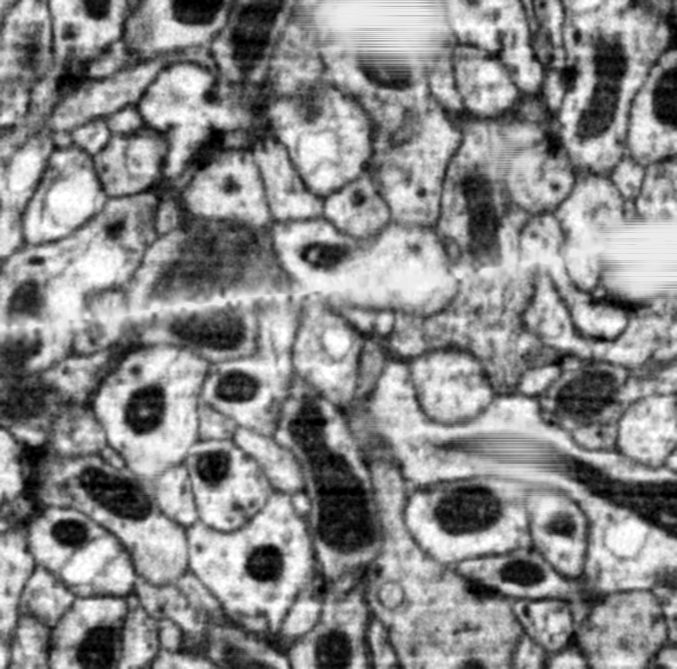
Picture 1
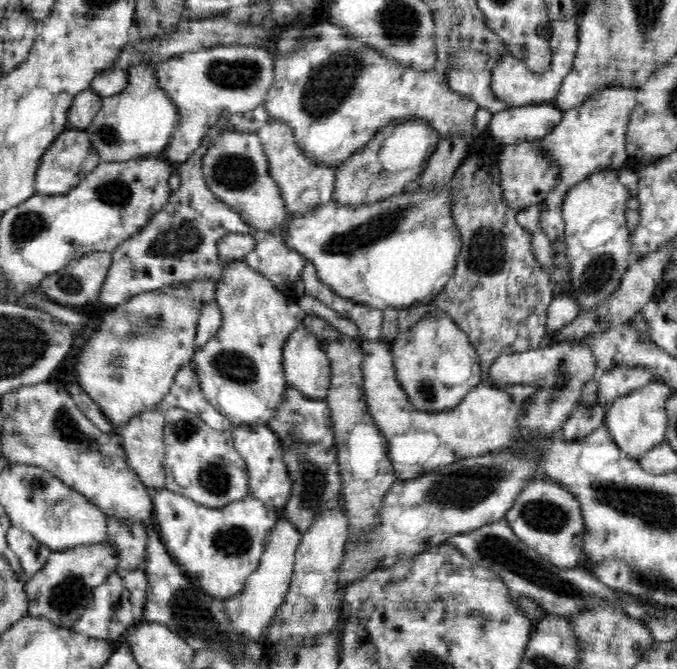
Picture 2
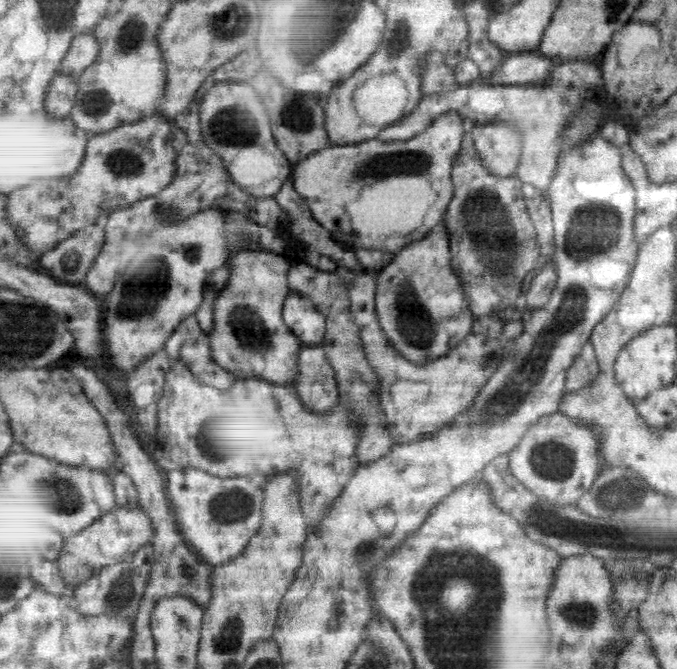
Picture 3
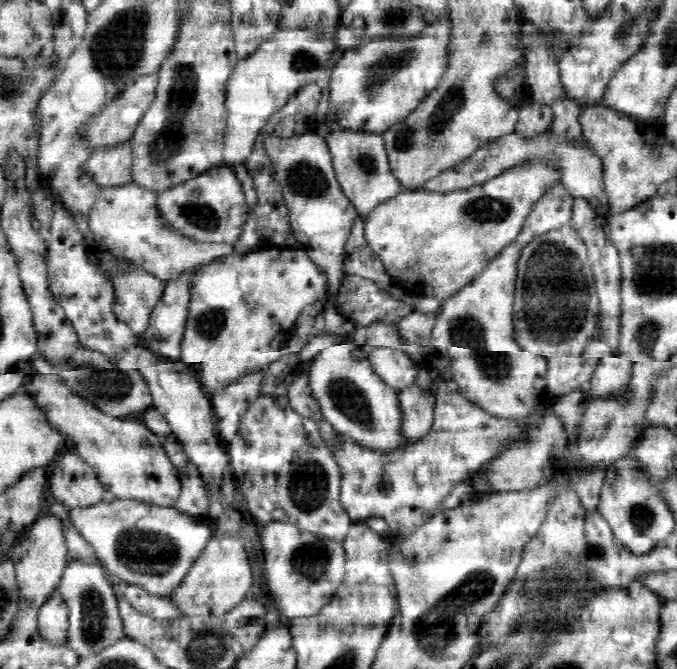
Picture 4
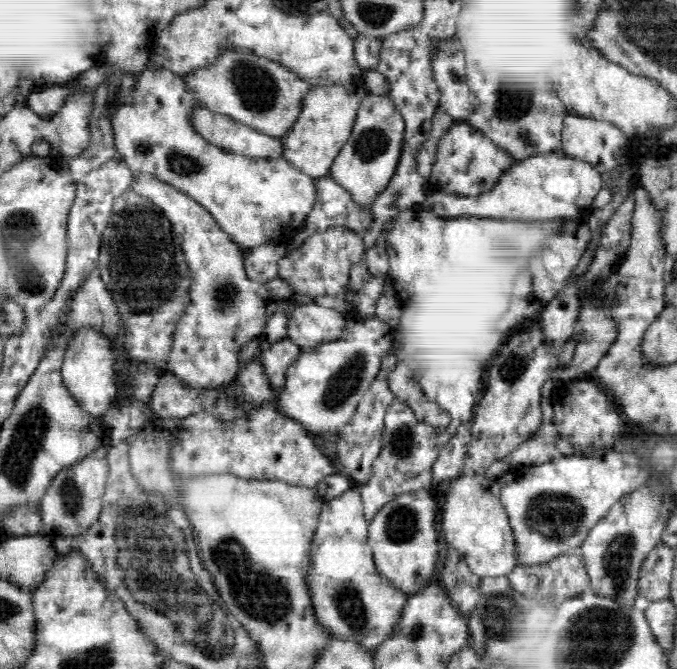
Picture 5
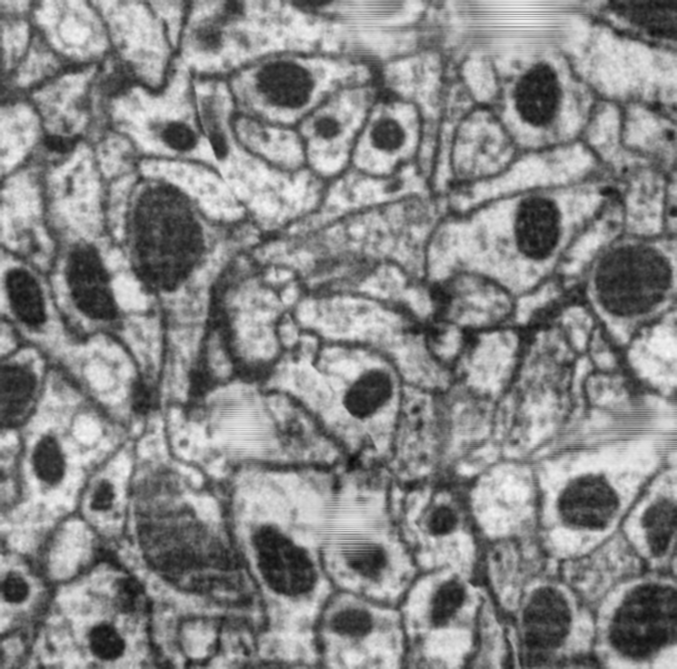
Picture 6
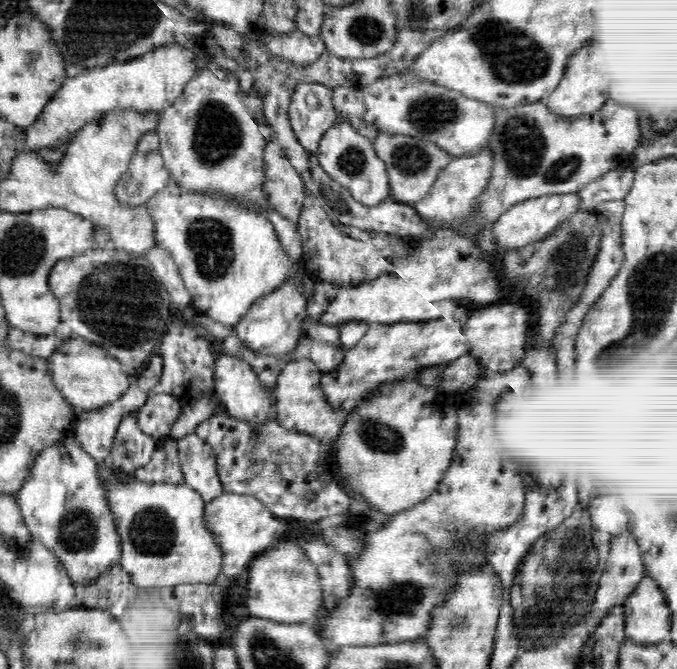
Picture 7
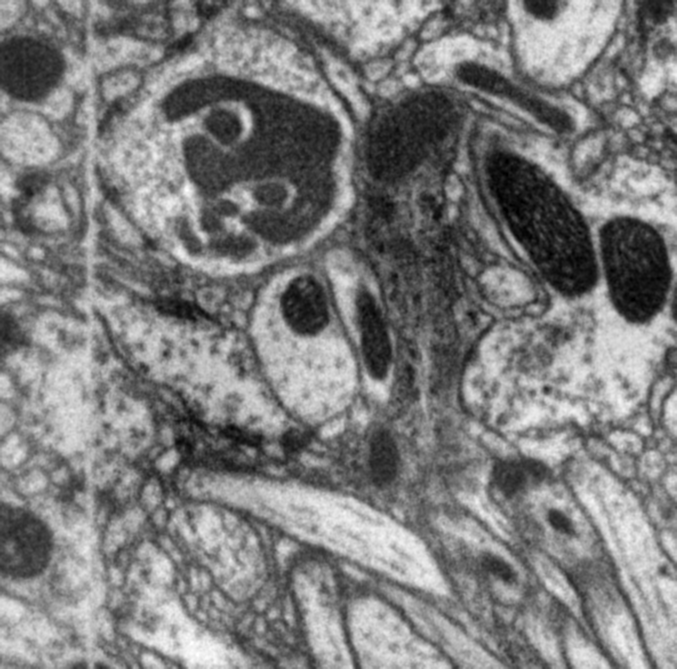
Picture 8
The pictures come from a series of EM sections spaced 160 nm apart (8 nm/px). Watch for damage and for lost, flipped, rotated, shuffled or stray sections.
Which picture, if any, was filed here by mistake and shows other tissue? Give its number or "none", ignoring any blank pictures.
8

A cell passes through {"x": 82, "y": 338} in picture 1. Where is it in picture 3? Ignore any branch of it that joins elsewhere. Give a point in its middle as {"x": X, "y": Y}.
{"x": 69, "y": 263}

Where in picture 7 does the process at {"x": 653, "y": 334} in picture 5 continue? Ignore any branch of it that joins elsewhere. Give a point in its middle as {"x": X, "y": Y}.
{"x": 23, "y": 247}

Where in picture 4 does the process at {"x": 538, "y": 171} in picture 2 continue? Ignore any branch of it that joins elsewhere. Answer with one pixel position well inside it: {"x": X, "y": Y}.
{"x": 496, "y": 363}

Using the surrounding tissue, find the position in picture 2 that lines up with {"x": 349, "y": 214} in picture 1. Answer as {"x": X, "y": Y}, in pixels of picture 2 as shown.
{"x": 351, "y": 204}

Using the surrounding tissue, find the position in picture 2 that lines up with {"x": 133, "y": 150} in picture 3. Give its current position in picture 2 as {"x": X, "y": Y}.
{"x": 143, "y": 181}

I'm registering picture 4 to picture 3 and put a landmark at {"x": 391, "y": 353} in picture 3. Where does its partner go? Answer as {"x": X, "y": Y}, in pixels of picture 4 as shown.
{"x": 474, "y": 403}

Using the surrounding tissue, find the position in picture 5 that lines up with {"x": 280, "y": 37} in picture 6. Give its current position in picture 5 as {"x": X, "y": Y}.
{"x": 258, "y": 38}

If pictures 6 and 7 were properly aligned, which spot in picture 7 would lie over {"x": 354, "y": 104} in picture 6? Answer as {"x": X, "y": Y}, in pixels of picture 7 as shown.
{"x": 376, "y": 139}

